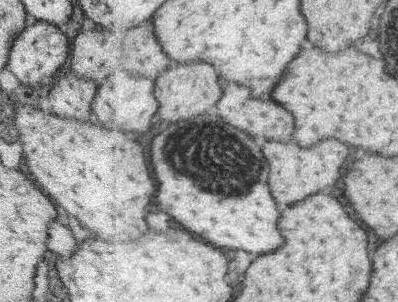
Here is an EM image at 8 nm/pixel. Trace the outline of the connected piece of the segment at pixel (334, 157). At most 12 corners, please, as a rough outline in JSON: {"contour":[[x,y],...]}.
{"contour":[[270,141],[272,195],[285,205],[342,179],[350,147]]}

